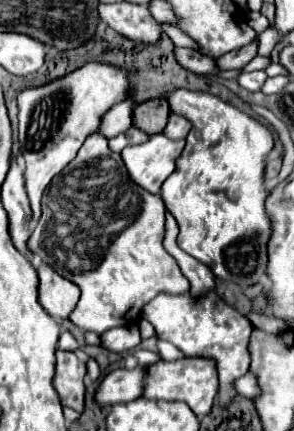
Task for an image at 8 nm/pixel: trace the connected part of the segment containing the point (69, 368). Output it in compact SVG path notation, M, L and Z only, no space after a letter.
M57 349L57 371L53 385L61 397L61 403L79 413L85 407L85 385L83 385L85 373L87 363L83 359L79 359L73 351Z

